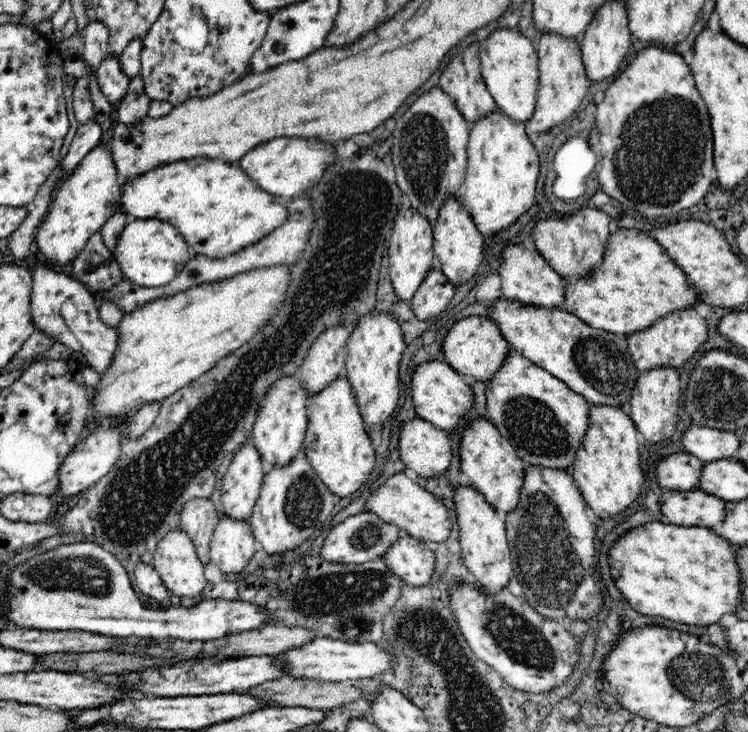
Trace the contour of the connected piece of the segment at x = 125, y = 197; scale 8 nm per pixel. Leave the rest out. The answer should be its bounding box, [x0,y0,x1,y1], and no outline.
[122,158,288,259]

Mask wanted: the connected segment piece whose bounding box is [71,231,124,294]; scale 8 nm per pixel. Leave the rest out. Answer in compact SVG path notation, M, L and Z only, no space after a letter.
M101 231L92 234L86 248L71 262L73 278L96 294L108 292L117 285L124 274L113 252L101 240Z

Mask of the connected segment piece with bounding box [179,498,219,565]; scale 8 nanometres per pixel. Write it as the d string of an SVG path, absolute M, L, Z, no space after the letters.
M208 498L189 500L181 510L179 528L192 539L204 565L208 564L209 544L218 521L216 508Z

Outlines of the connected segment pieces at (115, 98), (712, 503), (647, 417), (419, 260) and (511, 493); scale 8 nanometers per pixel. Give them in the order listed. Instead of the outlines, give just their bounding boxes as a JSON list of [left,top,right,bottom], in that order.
[[96,55,130,108],[661,490,727,530],[627,368,680,443],[388,206,439,301],[459,418,530,513]]

